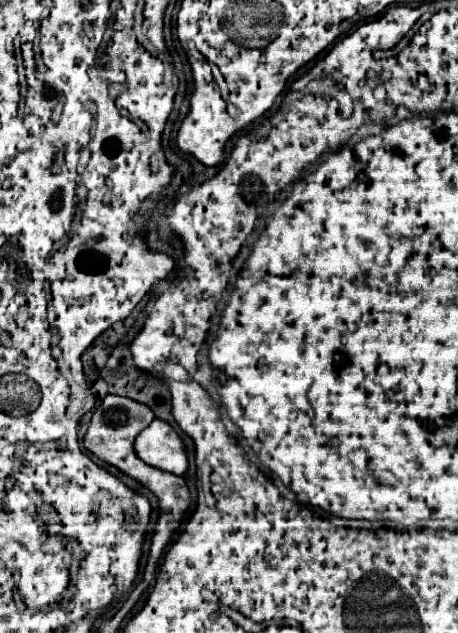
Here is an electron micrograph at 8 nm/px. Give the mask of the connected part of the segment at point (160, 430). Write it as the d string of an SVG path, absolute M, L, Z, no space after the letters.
M153 419L151 425L137 435L133 449L137 457L151 467L173 475L183 475L187 471L187 455L181 437L161 419Z

